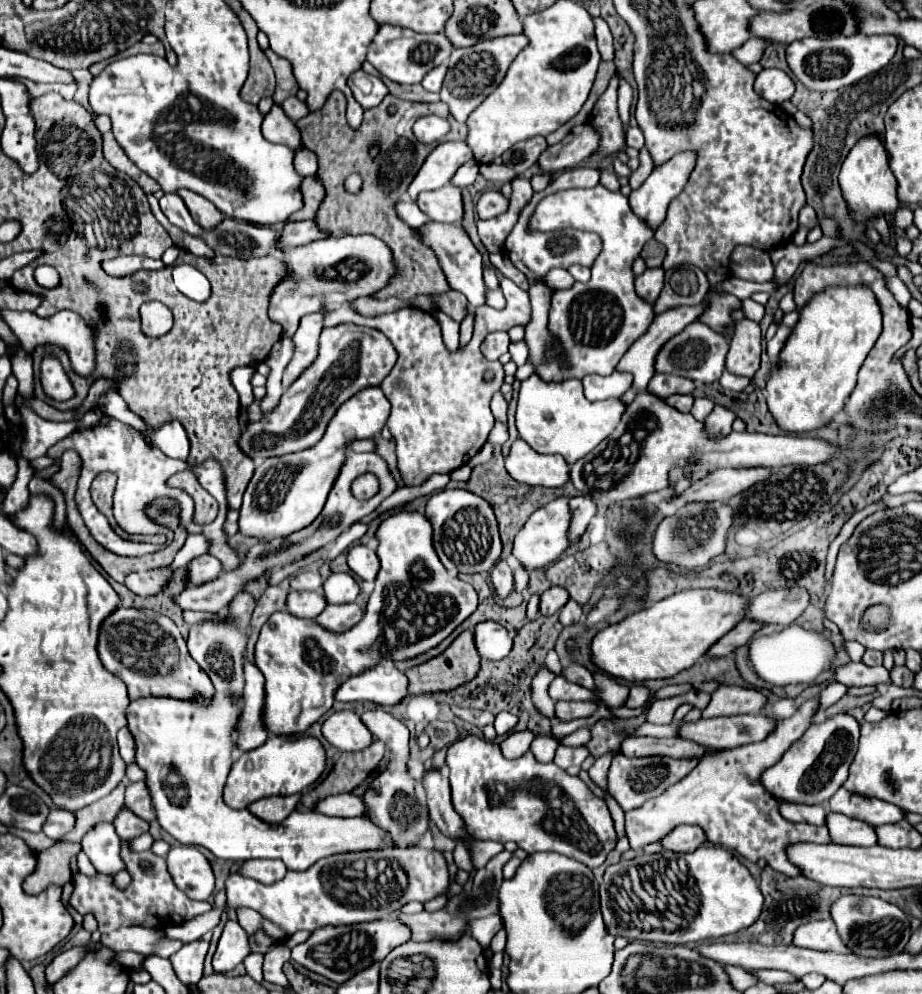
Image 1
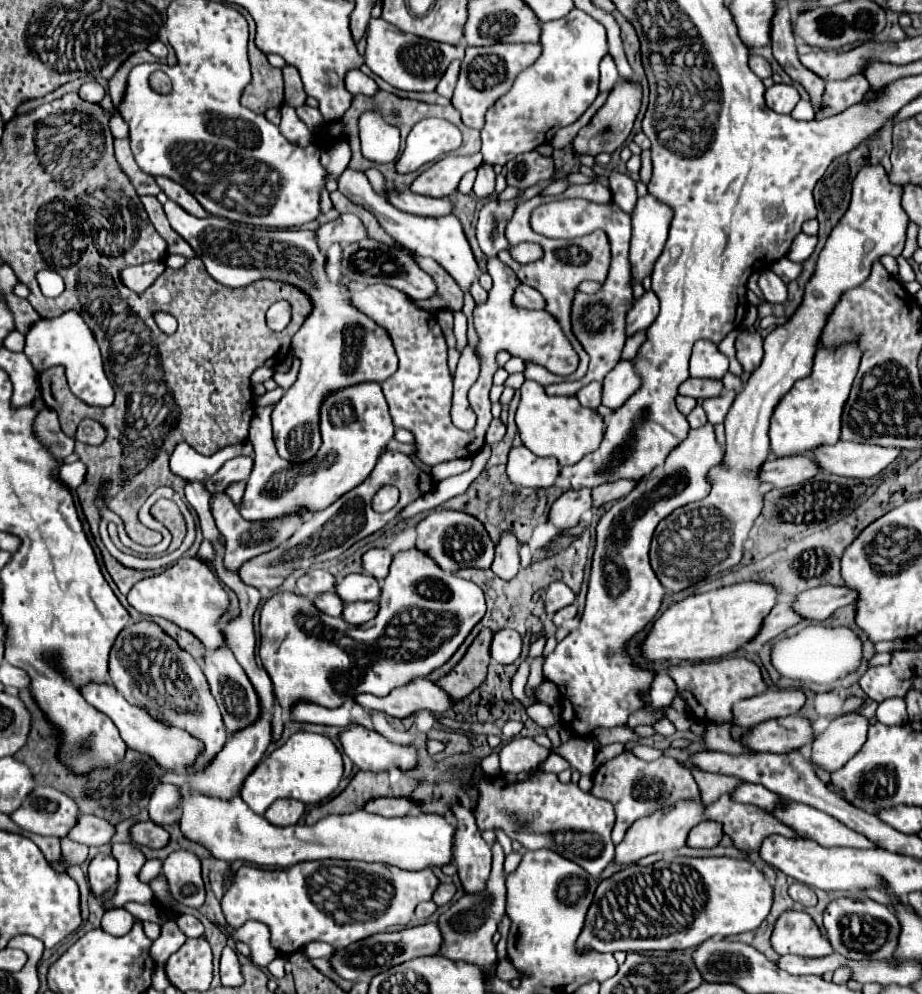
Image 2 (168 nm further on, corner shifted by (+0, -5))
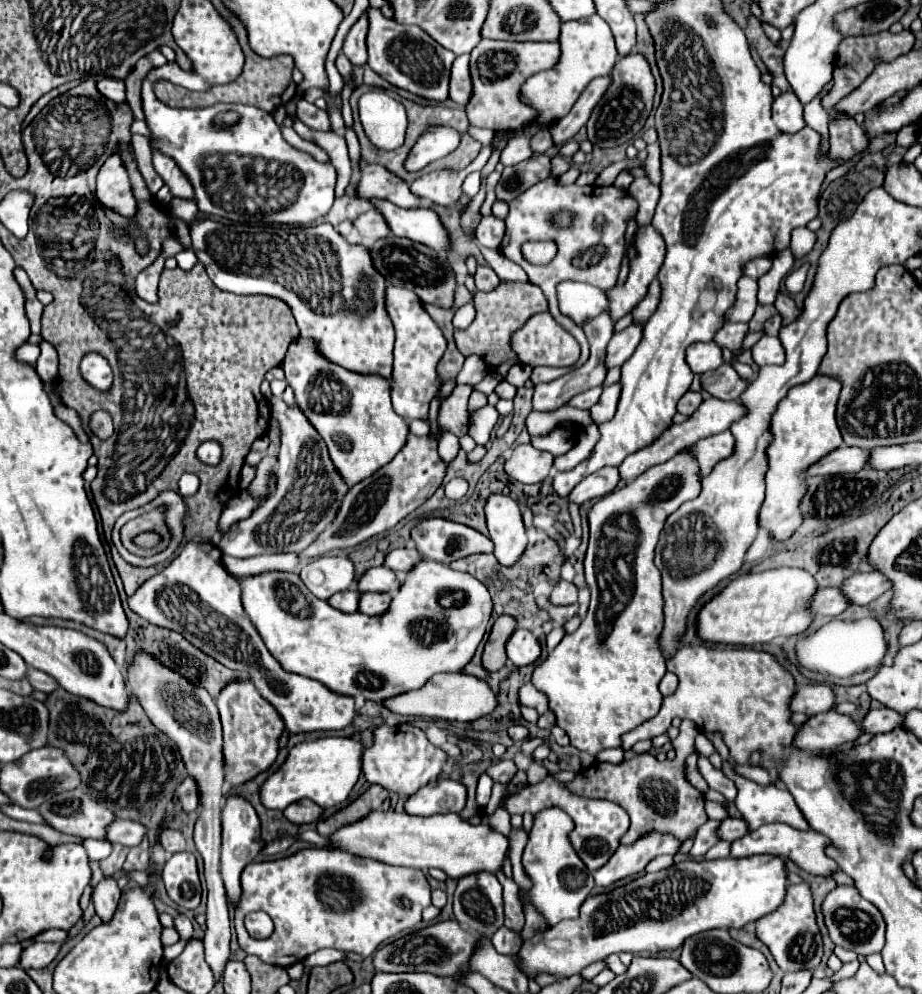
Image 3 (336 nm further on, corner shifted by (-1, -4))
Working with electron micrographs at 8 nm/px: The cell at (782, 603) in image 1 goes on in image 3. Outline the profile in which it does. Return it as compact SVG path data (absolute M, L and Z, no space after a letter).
M879 571L855 573L843 583L843 593L853 605L867 605L885 591L891 589L891 581Z

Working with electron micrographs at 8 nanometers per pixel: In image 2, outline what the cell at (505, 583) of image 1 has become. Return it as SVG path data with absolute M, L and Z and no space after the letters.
M512 534L502 536L500 544L496 546L496 558L492 562L494 574L502 580L512 580L518 574L520 558L518 558L518 542Z

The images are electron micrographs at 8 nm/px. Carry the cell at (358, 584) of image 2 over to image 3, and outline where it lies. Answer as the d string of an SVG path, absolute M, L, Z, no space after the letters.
M385 565L369 569L361 579L359 579L359 589L361 591L385 591L395 595L399 591L399 577L395 571L387 569Z

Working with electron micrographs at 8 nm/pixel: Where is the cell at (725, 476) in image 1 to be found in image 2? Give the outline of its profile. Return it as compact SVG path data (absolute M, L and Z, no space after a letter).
M790 456L790 458L772 458L772 460L766 460L760 468L760 482L762 484L772 484L774 488L786 488L786 486L792 486L792 484L800 484L808 478L812 478L814 474L818 472L816 464L812 462L810 456Z

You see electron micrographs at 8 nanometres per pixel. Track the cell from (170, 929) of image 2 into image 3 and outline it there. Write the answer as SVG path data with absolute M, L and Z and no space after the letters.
M177 915L175 917L175 929L181 935L181 939L191 939L193 937L193 923L187 915Z

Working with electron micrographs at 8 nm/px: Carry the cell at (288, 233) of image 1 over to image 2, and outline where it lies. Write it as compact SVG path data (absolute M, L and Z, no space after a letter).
M340 214L336 220L326 222L314 230L316 242L320 248L328 248L332 244L350 244L366 238L366 230L358 216L354 214Z

